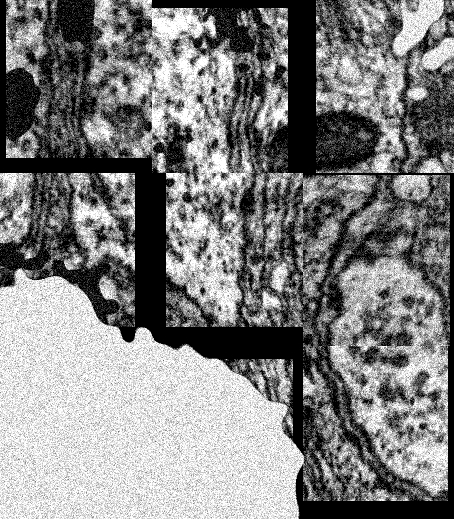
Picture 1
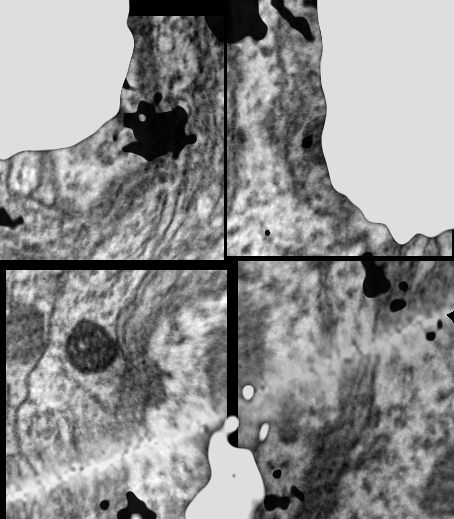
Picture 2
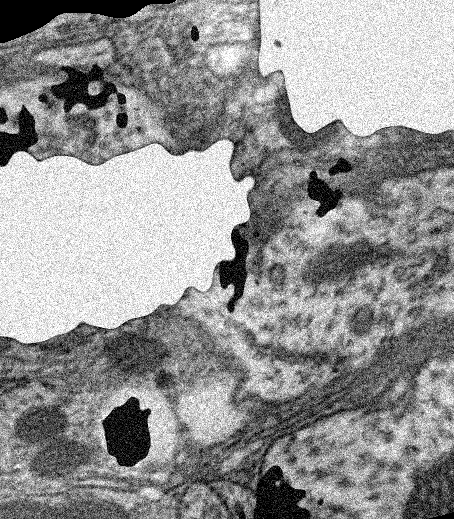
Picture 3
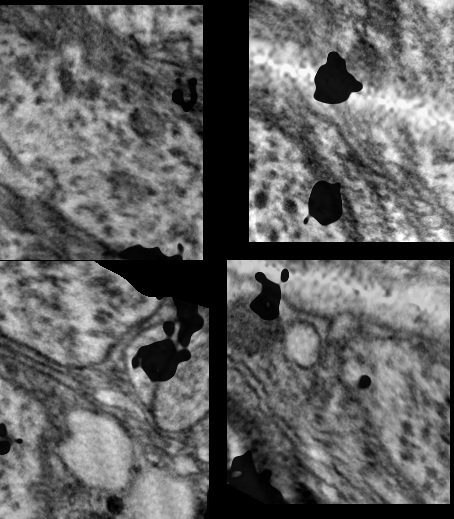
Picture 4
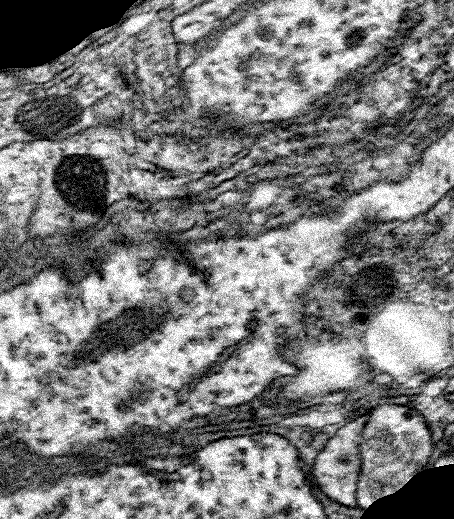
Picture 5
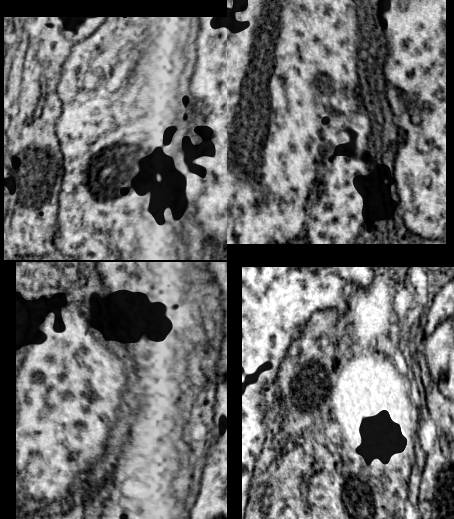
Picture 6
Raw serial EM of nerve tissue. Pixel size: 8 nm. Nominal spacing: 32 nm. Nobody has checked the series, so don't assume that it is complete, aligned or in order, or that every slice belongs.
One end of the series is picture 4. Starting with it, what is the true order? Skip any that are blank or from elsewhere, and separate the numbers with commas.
4, 1, 3, 5, 2, 6

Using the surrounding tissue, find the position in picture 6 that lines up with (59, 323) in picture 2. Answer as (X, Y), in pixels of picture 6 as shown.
(70, 195)

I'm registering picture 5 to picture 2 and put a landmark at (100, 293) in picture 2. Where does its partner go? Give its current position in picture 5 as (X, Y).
(134, 162)

